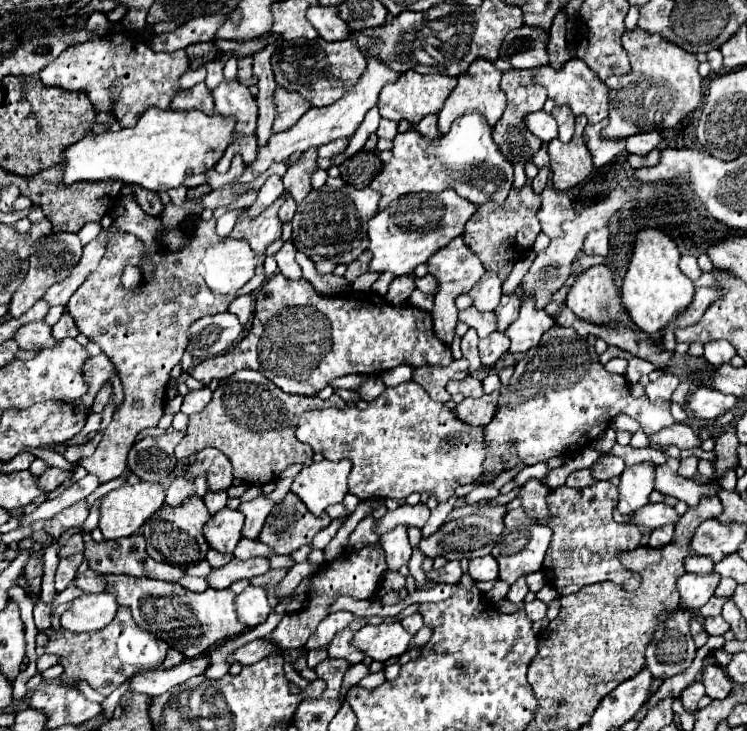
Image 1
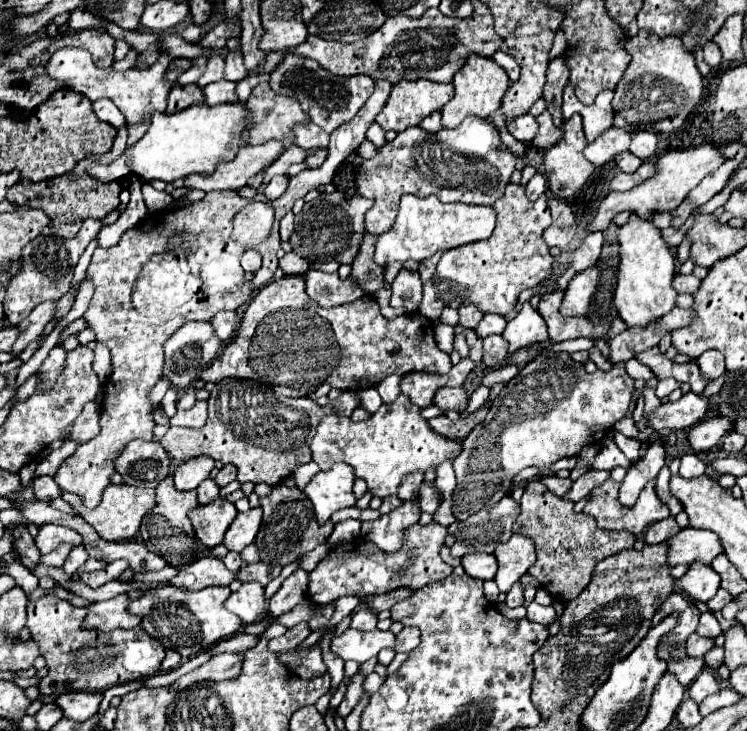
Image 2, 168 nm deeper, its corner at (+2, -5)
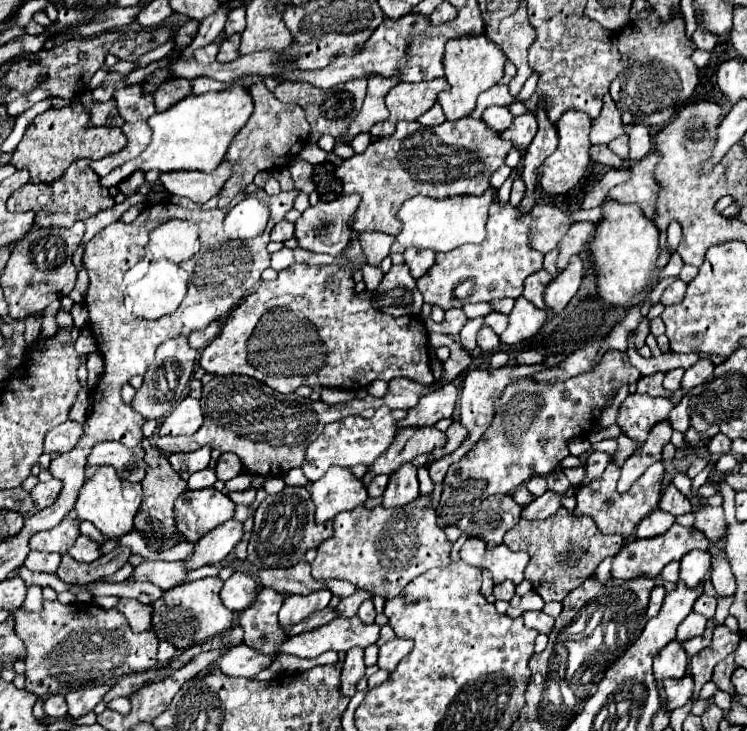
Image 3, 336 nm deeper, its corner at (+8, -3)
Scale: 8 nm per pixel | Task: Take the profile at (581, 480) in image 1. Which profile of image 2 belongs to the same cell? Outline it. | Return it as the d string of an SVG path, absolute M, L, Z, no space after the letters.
M545 475L545 477L541 477L541 483L543 483L551 493L555 493L557 497L565 495L565 493L571 489L571 479L561 479L561 477L555 477L555 475Z

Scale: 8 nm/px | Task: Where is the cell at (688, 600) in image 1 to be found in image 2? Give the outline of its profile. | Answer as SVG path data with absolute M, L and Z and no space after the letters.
M695 563L695 565L691 565L689 571L677 581L677 585L679 585L679 589L681 589L685 595L689 595L689 597L693 597L693 599L705 603L705 601L709 601L709 599L717 593L717 589L719 589L719 575L711 569L711 565L699 565L699 563Z

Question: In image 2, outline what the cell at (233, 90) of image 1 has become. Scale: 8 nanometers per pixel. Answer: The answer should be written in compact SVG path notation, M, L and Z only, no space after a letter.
M221 79L217 83L211 83L203 89L205 93L205 103L207 105L219 105L219 103L233 103L237 101L237 93L235 93L235 83Z

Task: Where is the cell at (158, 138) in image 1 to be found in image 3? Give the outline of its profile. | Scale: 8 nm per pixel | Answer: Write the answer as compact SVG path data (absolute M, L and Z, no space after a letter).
M239 83L231 85L225 91L209 93L209 95L189 95L189 99L181 99L177 107L169 107L169 111L155 113L149 117L149 127L153 129L153 139L147 149L137 157L119 167L115 167L109 175L101 177L103 187L113 187L119 181L127 179L135 171L213 171L225 159L225 153L239 133L239 129L247 123L253 113L253 101L247 89Z

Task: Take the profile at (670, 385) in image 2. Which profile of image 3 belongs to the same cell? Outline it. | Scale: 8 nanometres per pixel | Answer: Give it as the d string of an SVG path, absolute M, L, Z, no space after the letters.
M673 369L665 375L665 381L663 381L663 387L665 389L671 389L671 391L677 391L681 387L681 377L683 377L685 369Z

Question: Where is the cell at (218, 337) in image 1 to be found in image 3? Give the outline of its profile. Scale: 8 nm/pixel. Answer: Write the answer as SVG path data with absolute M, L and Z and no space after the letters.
M185 335L167 339L165 343L161 343L157 347L155 361L151 363L149 371L145 373L145 383L137 391L135 401L133 401L131 407L137 413L141 413L145 419L161 419L161 417L169 415L169 411L173 411L173 407L177 407L177 403L181 401L187 383L193 379L197 357L199 357L199 351L189 345Z

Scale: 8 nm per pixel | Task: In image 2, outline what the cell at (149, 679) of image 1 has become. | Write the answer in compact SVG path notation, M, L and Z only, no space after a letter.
M221 653L211 657L205 665L193 669L191 673L183 675L179 681L171 685L171 689L183 689L201 681L225 681L225 679L235 679L241 673L243 657L239 653Z

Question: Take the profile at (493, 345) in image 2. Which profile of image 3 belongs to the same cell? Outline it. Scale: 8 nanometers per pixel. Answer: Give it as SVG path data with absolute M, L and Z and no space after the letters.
M481 327L481 331L477 333L477 345L481 347L481 351L483 353L493 353L493 351L497 351L499 349L499 345L501 345L501 341L499 341L499 337L489 329L489 327Z

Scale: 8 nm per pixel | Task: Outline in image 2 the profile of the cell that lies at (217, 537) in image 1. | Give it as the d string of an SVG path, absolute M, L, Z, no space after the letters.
M217 499L211 505L197 505L189 517L197 539L205 547L215 547L223 541L223 533L237 517L237 509L227 499Z

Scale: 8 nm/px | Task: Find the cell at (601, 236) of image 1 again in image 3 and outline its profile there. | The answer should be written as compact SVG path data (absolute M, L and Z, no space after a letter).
M573 223L567 231L567 235L559 243L559 257L557 257L557 267L559 271L565 271L569 265L569 259L573 255L581 255L589 243L593 241L595 235L595 223Z

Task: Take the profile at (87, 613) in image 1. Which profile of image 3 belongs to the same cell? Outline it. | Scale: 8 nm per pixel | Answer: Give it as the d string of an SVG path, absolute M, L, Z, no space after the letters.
M121 599L115 609L119 609L127 617L129 627L133 631L139 633L139 631L147 631L149 629L149 615L151 615L149 605L143 605L137 599Z

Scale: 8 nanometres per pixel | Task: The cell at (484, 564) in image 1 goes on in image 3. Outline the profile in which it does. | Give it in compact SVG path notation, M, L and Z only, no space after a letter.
M469 537L461 551L459 551L459 557L461 561L465 561L467 565L473 565L473 567L481 567L483 563L483 557L485 557L485 543L481 539L475 539L475 537Z

